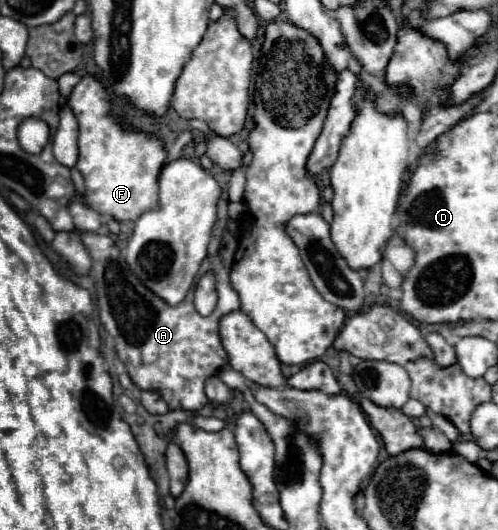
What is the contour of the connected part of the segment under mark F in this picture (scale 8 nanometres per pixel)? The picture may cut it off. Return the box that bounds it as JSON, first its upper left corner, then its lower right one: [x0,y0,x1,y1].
[67,76,165,222]

